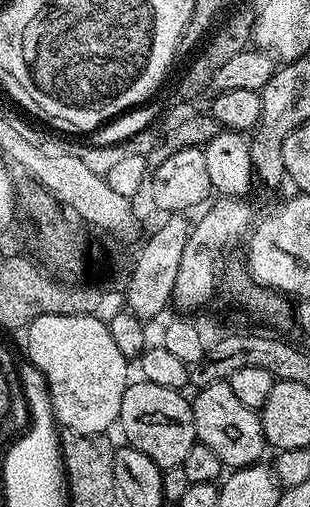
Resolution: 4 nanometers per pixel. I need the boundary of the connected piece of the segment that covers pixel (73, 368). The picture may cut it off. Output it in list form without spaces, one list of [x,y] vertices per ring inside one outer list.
[[[44,314],[42,317],[36,318],[31,324],[27,325],[24,329],[24,335],[26,335],[26,356],[25,359],[29,363],[36,366],[36,370],[40,370],[40,374],[44,374],[46,379],[46,385],[50,391],[50,401],[54,407],[54,419],[65,431],[79,432],[85,436],[100,436],[109,433],[109,428],[112,429],[117,425],[118,415],[120,414],[120,402],[124,402],[124,390],[126,385],[131,383],[132,375],[130,376],[131,365],[128,360],[120,352],[119,347],[116,346],[116,341],[112,338],[112,334],[109,332],[109,323],[105,319],[98,320],[97,315],[89,316],[72,316],[67,314]]]

